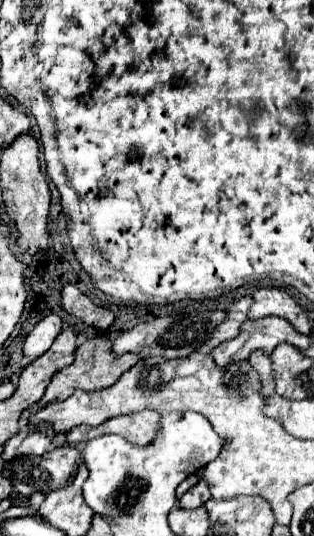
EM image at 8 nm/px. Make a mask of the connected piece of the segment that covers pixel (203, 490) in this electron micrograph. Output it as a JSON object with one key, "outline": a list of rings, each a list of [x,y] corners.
{"outline":[[[200,479],[194,487],[190,487],[190,489],[182,495],[180,505],[186,507],[186,509],[194,509],[194,507],[204,505],[210,497],[212,497],[212,493],[210,493],[210,485],[208,485],[204,479]]]}

